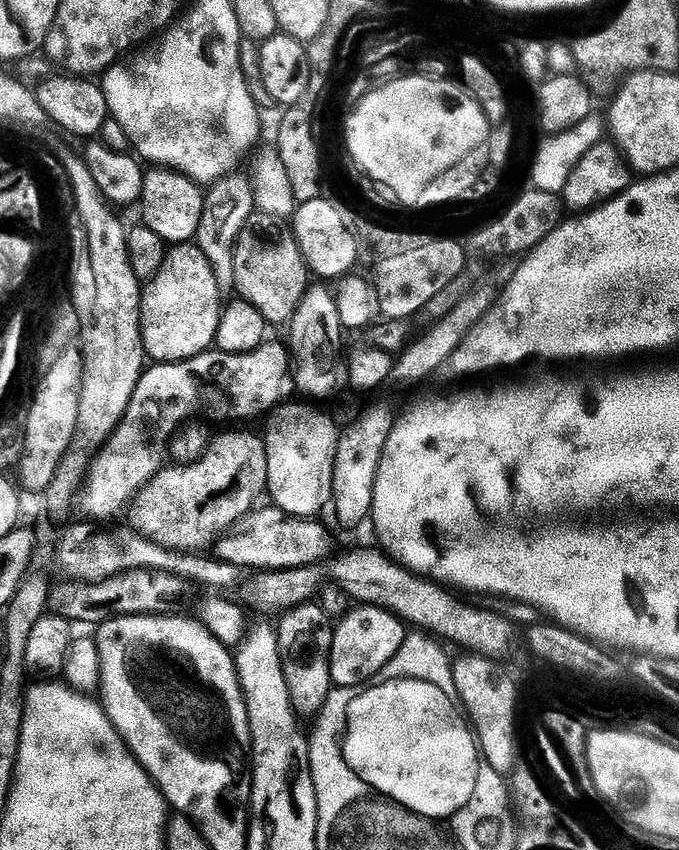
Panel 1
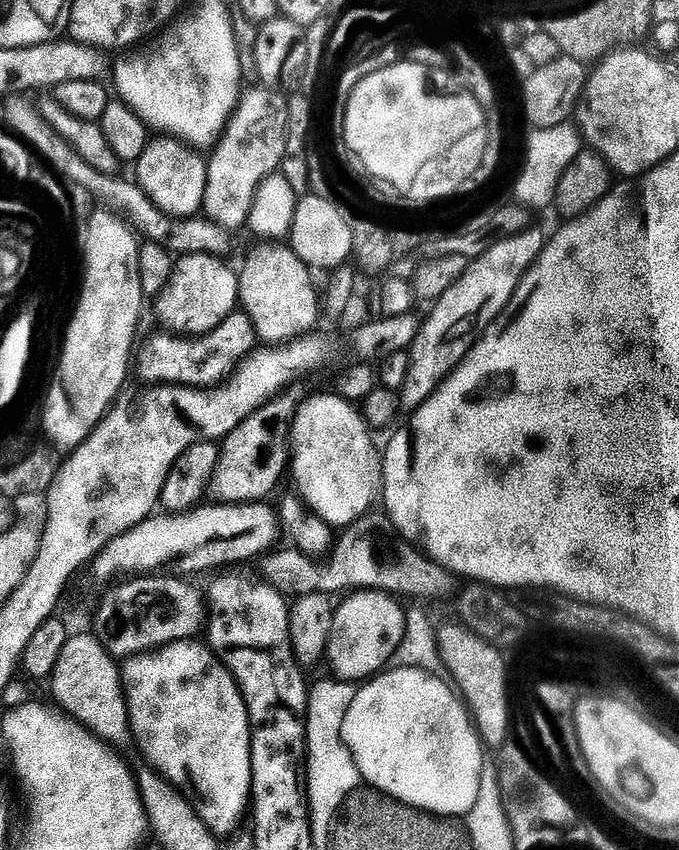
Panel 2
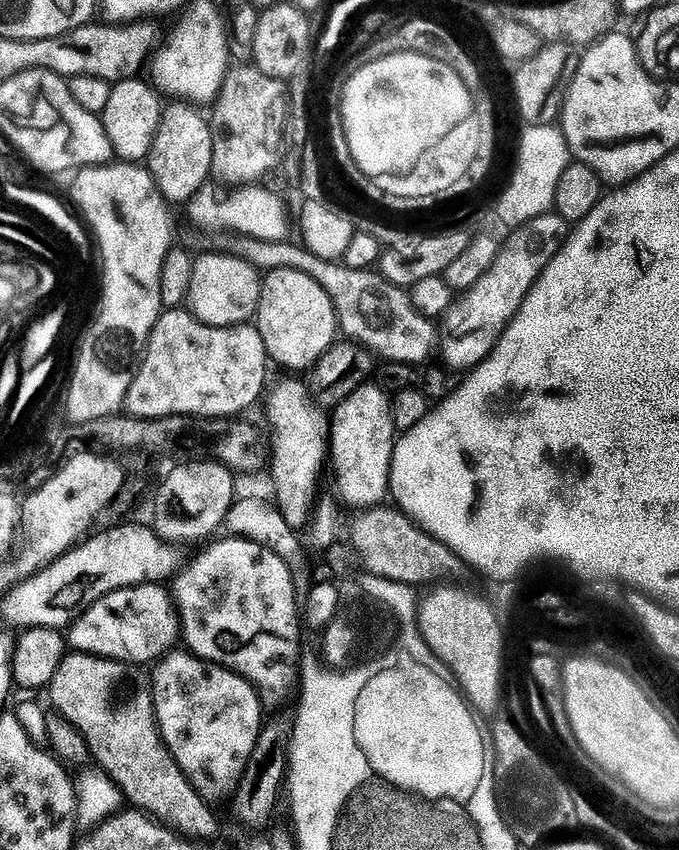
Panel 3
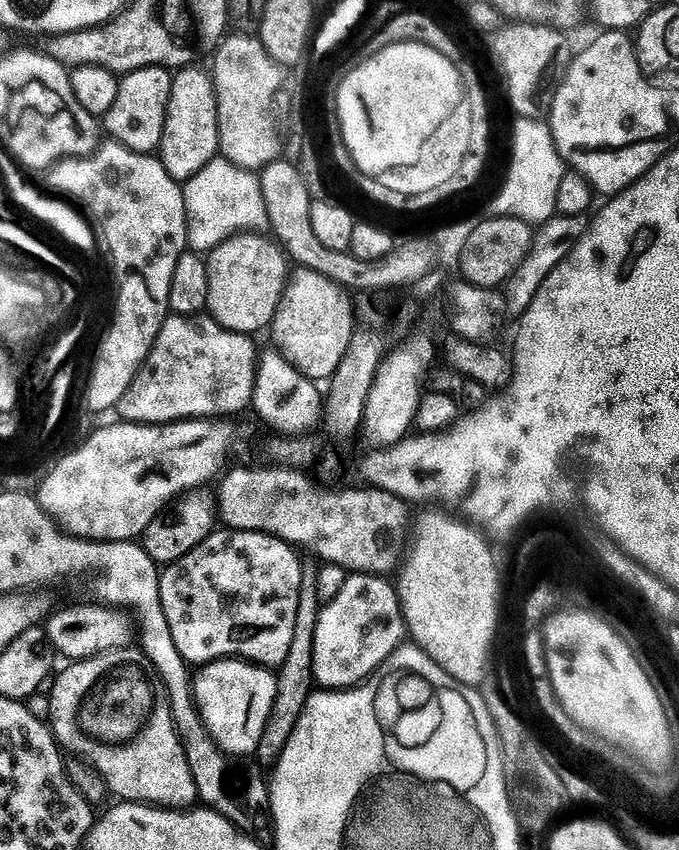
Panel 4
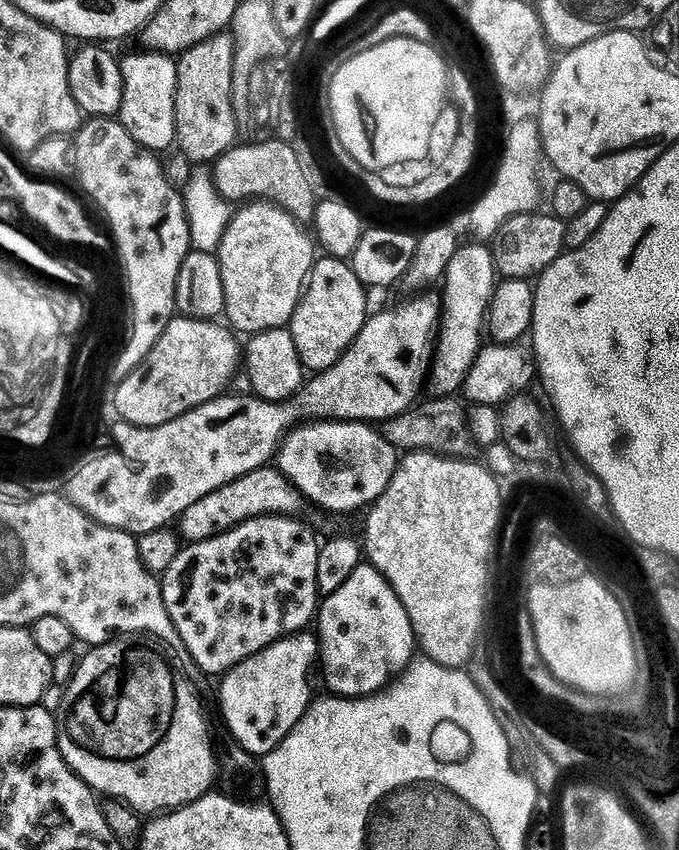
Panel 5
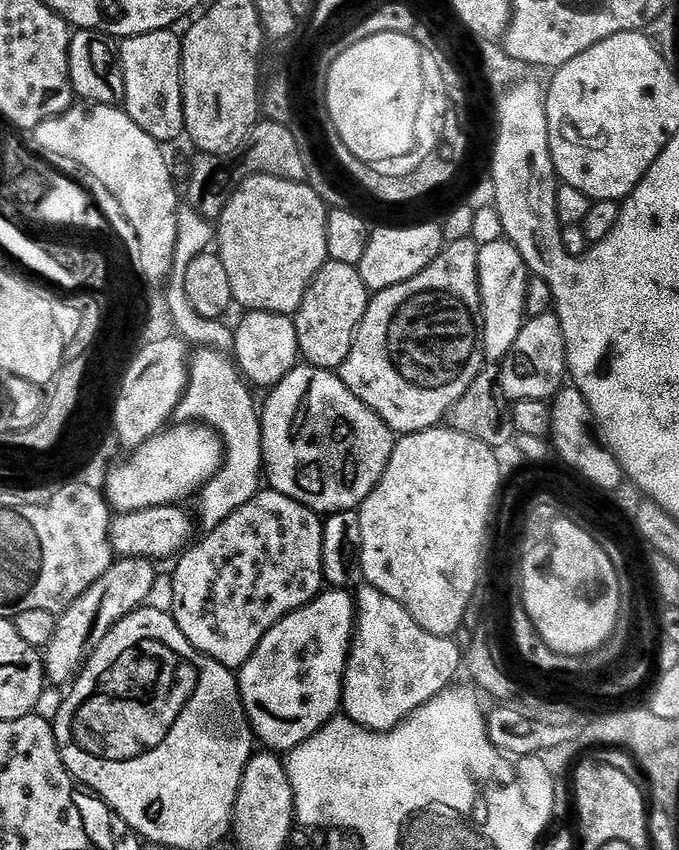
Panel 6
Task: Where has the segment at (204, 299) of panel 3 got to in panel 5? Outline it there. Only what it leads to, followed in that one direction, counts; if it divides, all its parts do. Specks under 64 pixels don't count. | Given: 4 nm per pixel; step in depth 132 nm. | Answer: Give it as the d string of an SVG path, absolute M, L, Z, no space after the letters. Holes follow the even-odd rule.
M256 198L235 209L232 221L228 223L228 229L220 243L218 255L222 270L222 286L226 290L224 316L229 320L227 323L237 333L248 332L247 334L288 328L294 310L304 295L308 277L312 275L312 266L318 259L318 248L309 229L278 205Z

